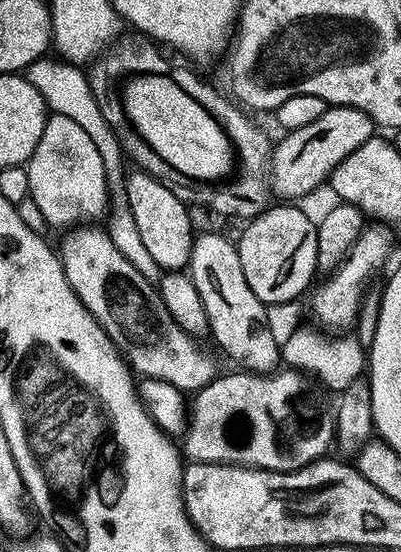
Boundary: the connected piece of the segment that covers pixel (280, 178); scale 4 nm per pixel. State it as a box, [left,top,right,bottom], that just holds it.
[268,105,375,201]

